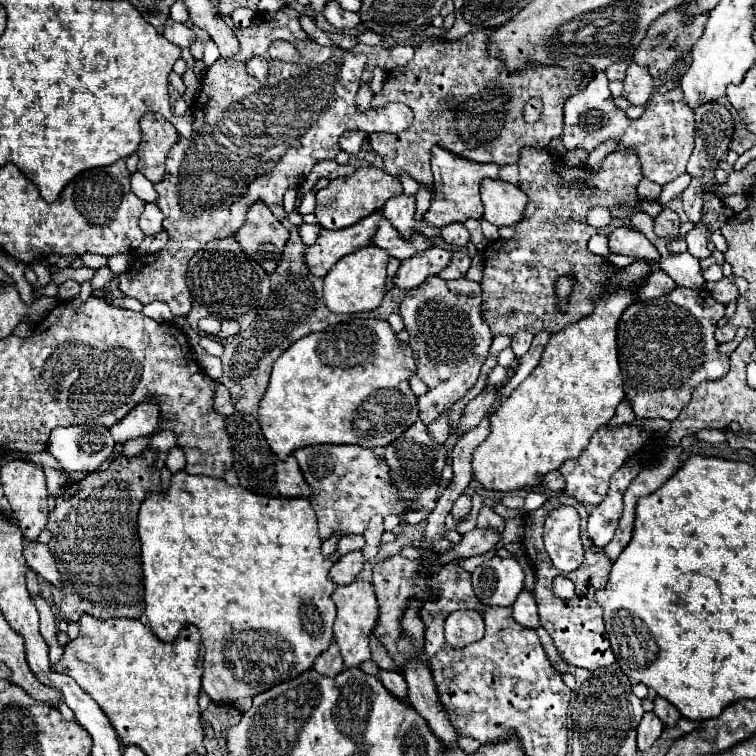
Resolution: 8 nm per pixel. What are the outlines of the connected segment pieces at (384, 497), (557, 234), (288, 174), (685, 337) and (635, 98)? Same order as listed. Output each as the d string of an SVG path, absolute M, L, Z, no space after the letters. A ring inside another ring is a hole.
M311 445L301 447L295 453L301 473L311 487L309 503L319 519L319 535L323 539L331 533L363 533L373 515L399 515L405 511L405 501L397 497L391 485L389 467L381 457L375 457L371 449L359 445Z
M525 149L519 159L519 177L519 187L529 197L523 219L517 223L511 239L491 241L483 251L481 313L493 335L515 335L517 331L535 335L541 329L551 329L555 333L593 311L593 299L601 295L603 283L617 267L607 263L605 257L593 255L587 249L587 241L595 233L607 235L615 225L631 225L629 215L639 201L635 189L643 179L639 159L631 149L607 155L597 173L587 167L567 169L561 165L559 157L545 149ZM619 203L627 203L629 207L617 209ZM595 205L611 211L611 223L607 227L589 227L587 211ZM561 275L579 279L565 313L555 309L555 281Z
M283 7L283 9L275 11L275 13L257 13L255 19L253 19L253 23L251 23L251 27L247 27L247 29L237 29L235 33L237 33L237 39L239 39L239 43L241 43L241 51L239 51L235 57L229 57L229 59L223 59L223 57L221 57L221 59L217 59L217 61L207 69L207 73L203 75L199 97L195 99L195 103L193 103L193 107L191 107L191 109L193 109L193 117L195 117L195 121L193 121L193 137L191 137L189 141L187 141L187 139L179 139L179 141L171 147L171 153L169 153L167 163L165 163L165 177L163 177L161 183L155 185L155 191L159 193L157 207L159 207L159 209L163 211L163 215L165 215L165 219L163 219L163 229L165 229L165 231L169 233L169 237L171 237L171 239L169 239L169 245L167 245L163 251L157 251L155 255L147 255L147 257L135 259L133 267L131 267L127 273L123 273L123 275L119 277L119 289L121 289L127 297L135 297L135 299L139 299L143 305L151 303L153 299L165 301L165 303L171 307L171 313L173 313L173 315L187 315L189 309L191 309L191 295L189 295L189 289L187 289L187 285L185 285L185 273L187 273L187 263L189 263L189 259L191 259L199 249L203 249L205 243L209 243L209 241L213 241L213 239L225 239L225 237L235 235L235 233L239 231L239 227L243 225L243 221L245 221L247 205L251 205L253 201L261 199L263 203L267 203L267 205L271 207L271 213L273 213L277 219L283 219L283 217L287 215L285 209L283 209L283 193L285 193L285 189L297 187L297 183L303 183L317 161L335 159L335 155L341 151L341 147L339 147L339 137L341 137L345 131L361 129L361 131L365 131L365 133L369 133L369 135L371 135L371 133L379 133L379 131L385 131L385 133L401 133L401 131L407 129L407 127L411 125L411 121L413 121L411 109L409 109L407 105L403 105L403 103L389 103L387 107L381 107L381 109L367 109L367 111L361 111L361 109L357 107L357 103L355 103L355 95L357 95L357 89L359 89L359 85L361 85L361 73L363 73L363 69L367 67L367 55L363 55L363 53L357 55L357 53L353 53L353 51L347 51L347 49L341 49L341 47L335 47L335 45L331 45L331 47L321 47L317 41L311 41L311 39L305 35L305 31L301 29L301 25L299 25L299 13L297 13L295 9L291 9L291 7ZM273 39L287 39L287 41L295 43L297 49L299 49L299 53L301 53L299 65L289 65L289 63L281 63L281 61L269 59L267 47L269 47L269 43L271 43ZM251 55L263 55L263 57L269 59L269 79L267 79L265 83L259 83L257 79L253 79L253 77L245 71L245 61L251 59Z
M677 287L669 295L663 295L659 299L637 301L623 313L617 329L619 361L621 361L627 401L631 401L637 419L661 417L667 421L675 421L683 411L683 405L691 401L695 385L699 385L705 379L721 379L729 371L729 357L717 351L717 339L715 339L717 321L723 317L723 311L725 307L717 303L707 290Z
M629 61L627 65L627 75L623 81L623 97L627 101L631 101L633 105L645 105L655 89L653 85L653 77L647 73L647 69L643 69L641 65L637 65L635 61Z

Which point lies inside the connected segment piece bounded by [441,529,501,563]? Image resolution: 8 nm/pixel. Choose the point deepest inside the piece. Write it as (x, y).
(479, 541)

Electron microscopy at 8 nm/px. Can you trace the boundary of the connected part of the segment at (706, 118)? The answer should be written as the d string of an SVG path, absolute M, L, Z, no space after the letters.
M719 101L701 103L695 109L695 121L695 149L691 153L687 173L701 177L701 183L707 189L707 181L715 181L713 171L729 151L735 121L733 111Z

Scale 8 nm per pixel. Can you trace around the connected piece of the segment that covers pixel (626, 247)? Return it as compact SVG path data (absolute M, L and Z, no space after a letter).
M617 227L609 233L609 251L651 261L659 261L661 257L653 243L645 237L645 233L631 227Z

